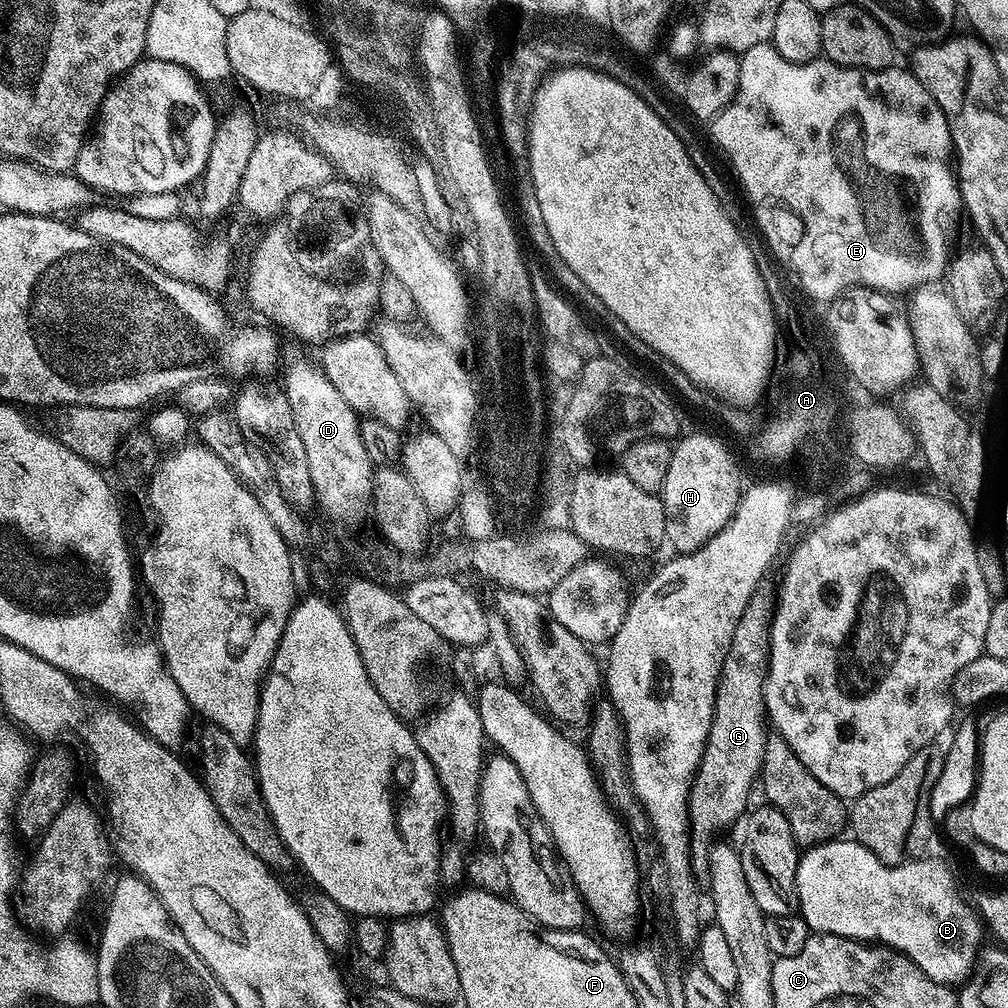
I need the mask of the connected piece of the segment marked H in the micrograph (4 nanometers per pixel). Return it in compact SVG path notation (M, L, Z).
M694 432L685 435L672 449L670 470L666 470L666 482L662 499L666 514L667 543L676 547L677 553L696 552L718 530L722 530L736 513L742 495L740 472L730 453L720 440L711 434Z

